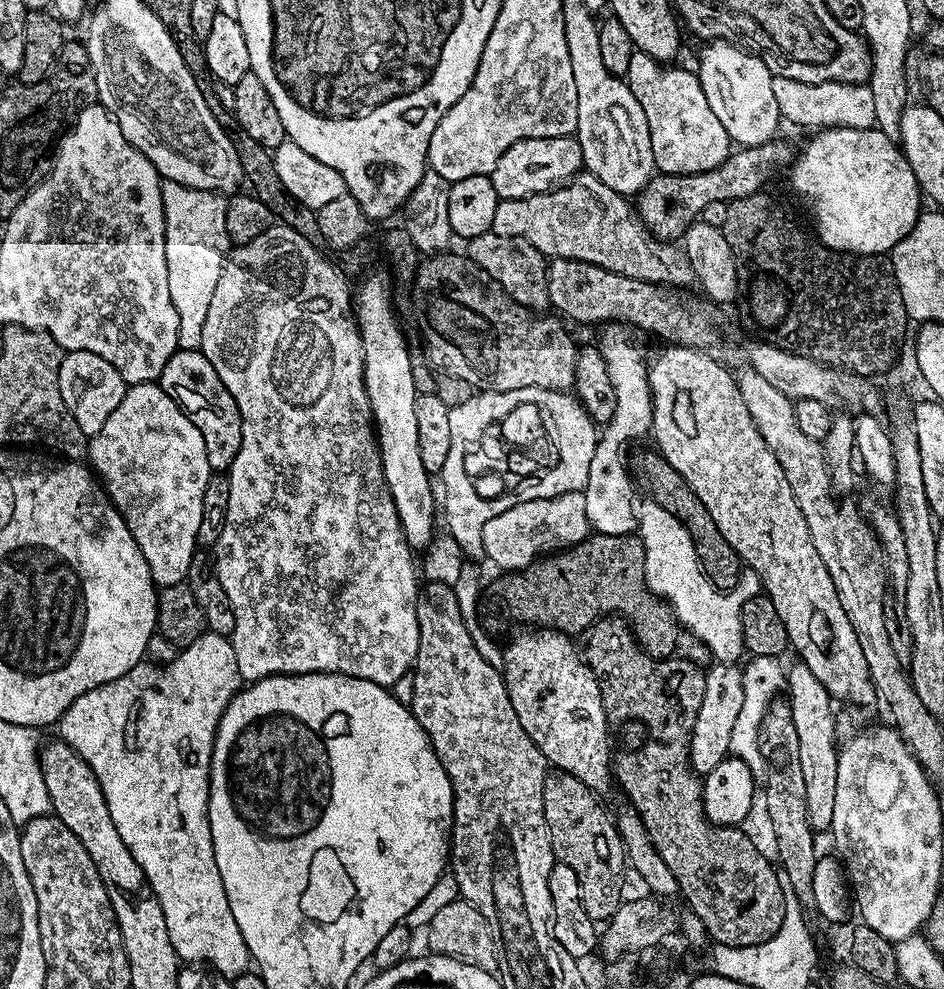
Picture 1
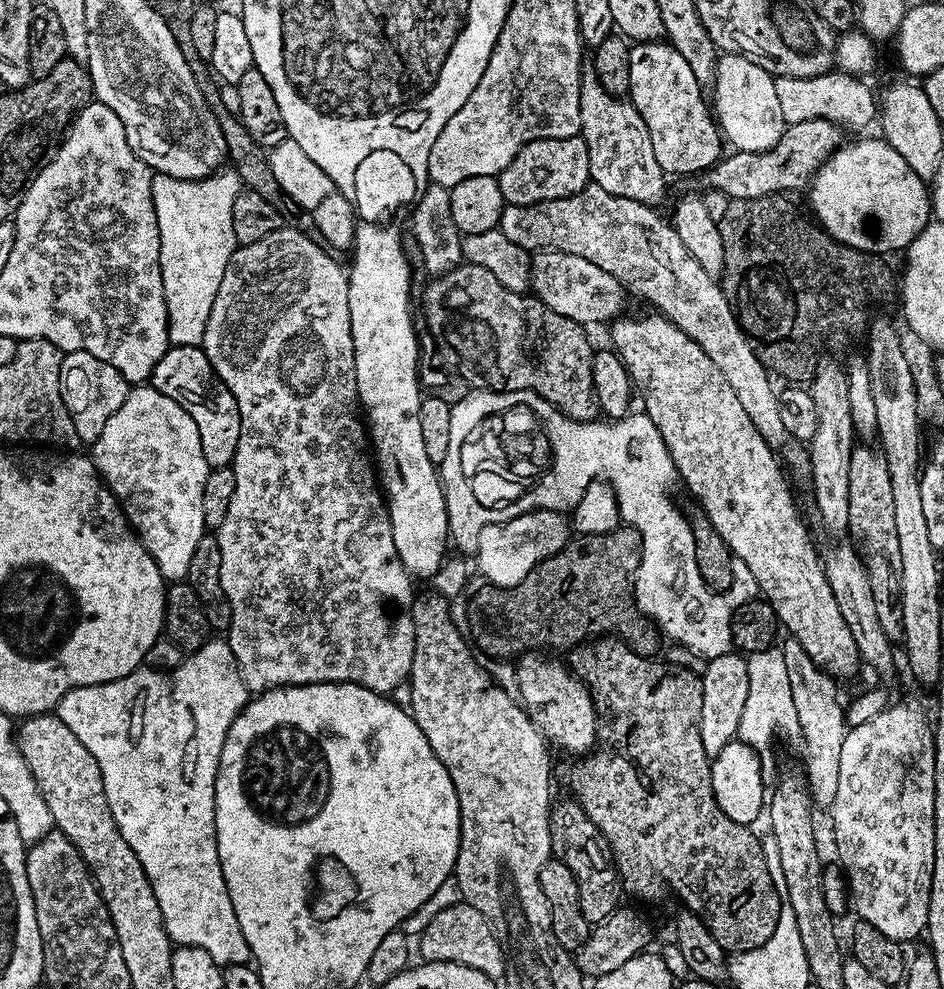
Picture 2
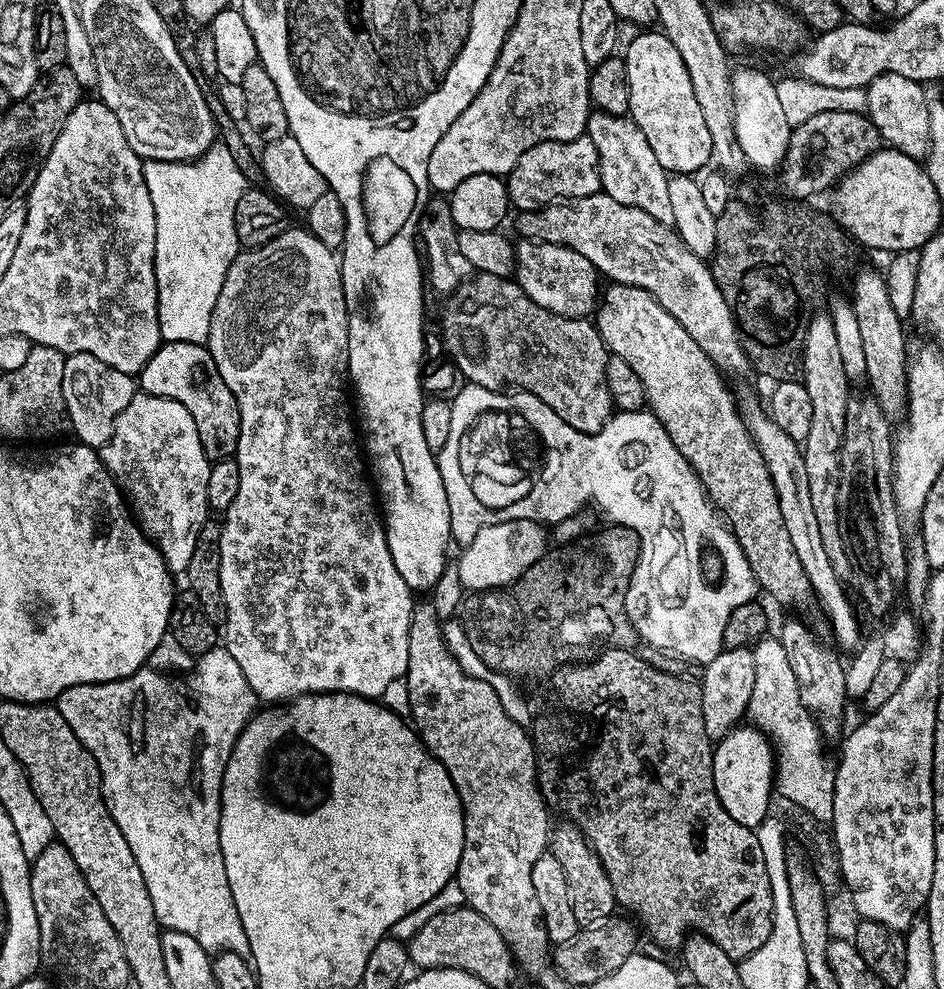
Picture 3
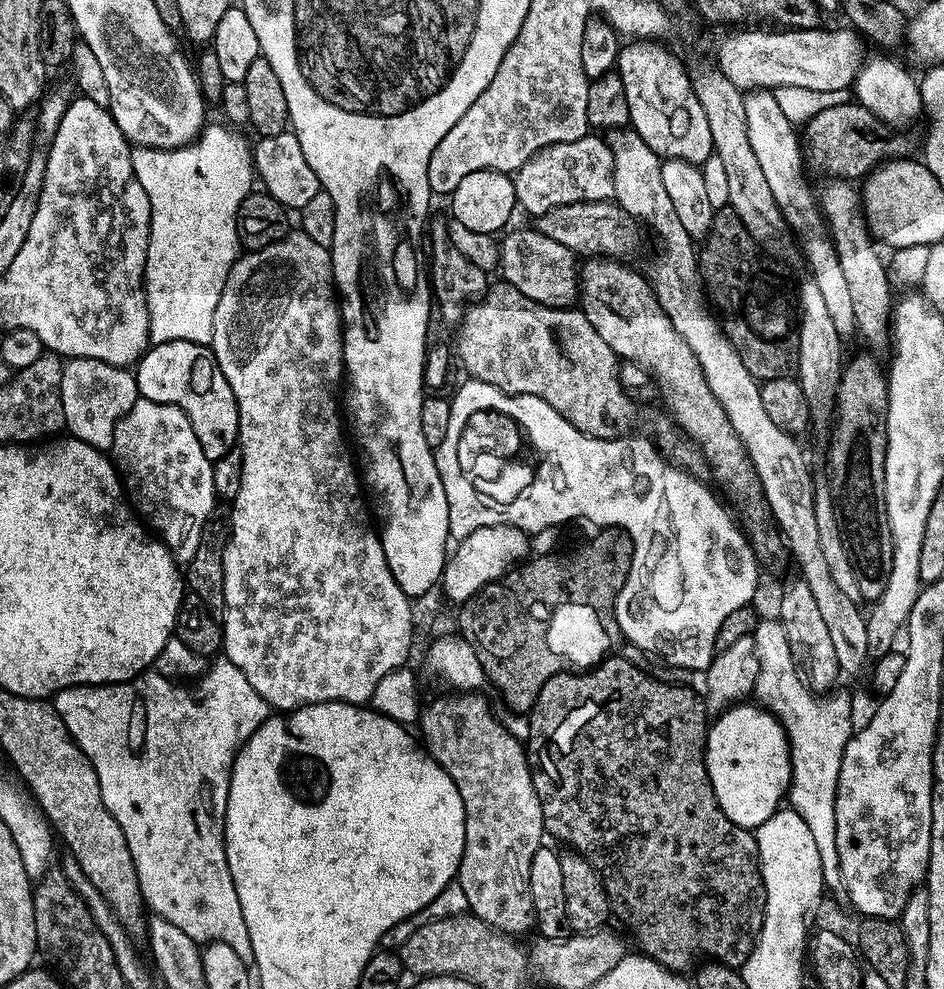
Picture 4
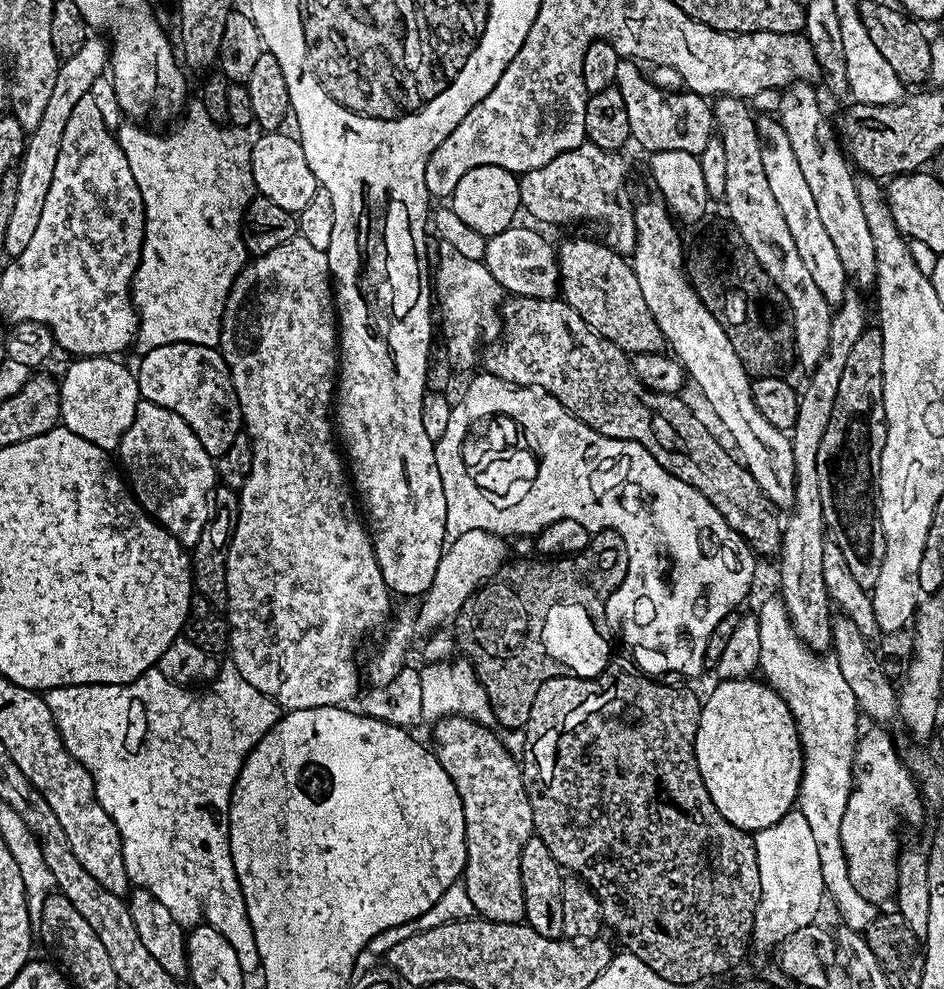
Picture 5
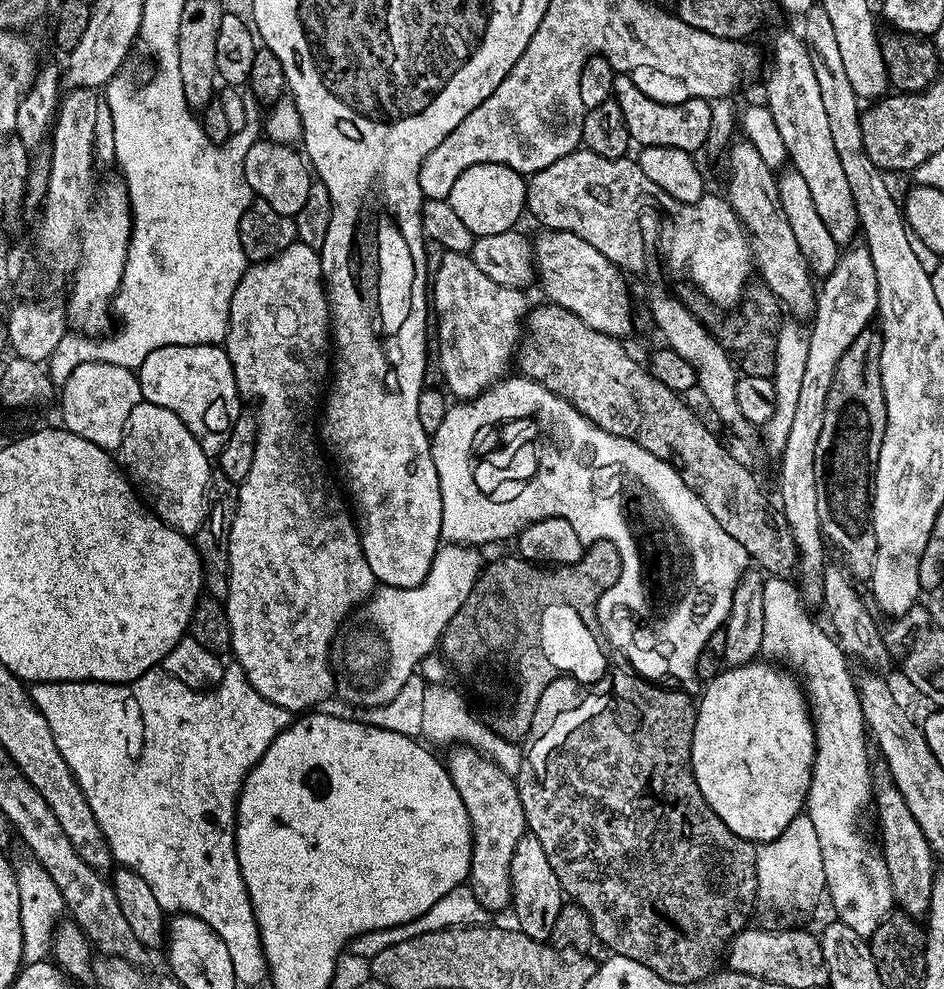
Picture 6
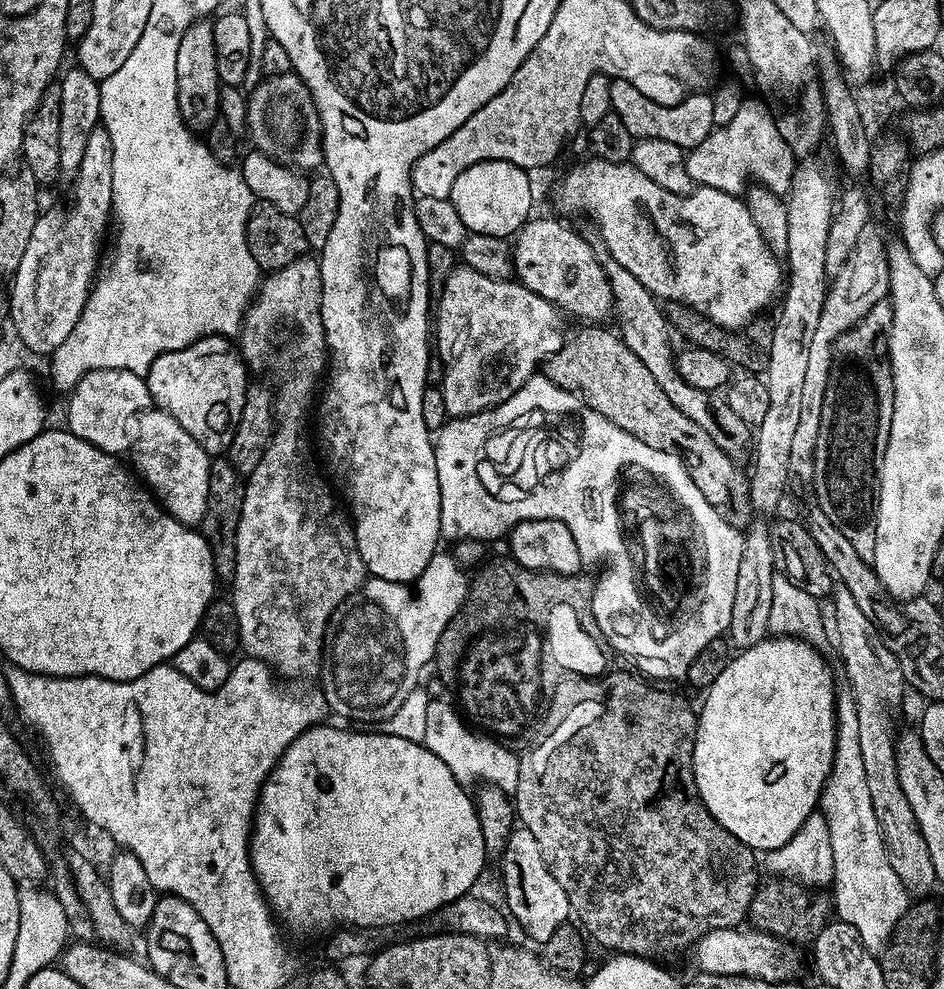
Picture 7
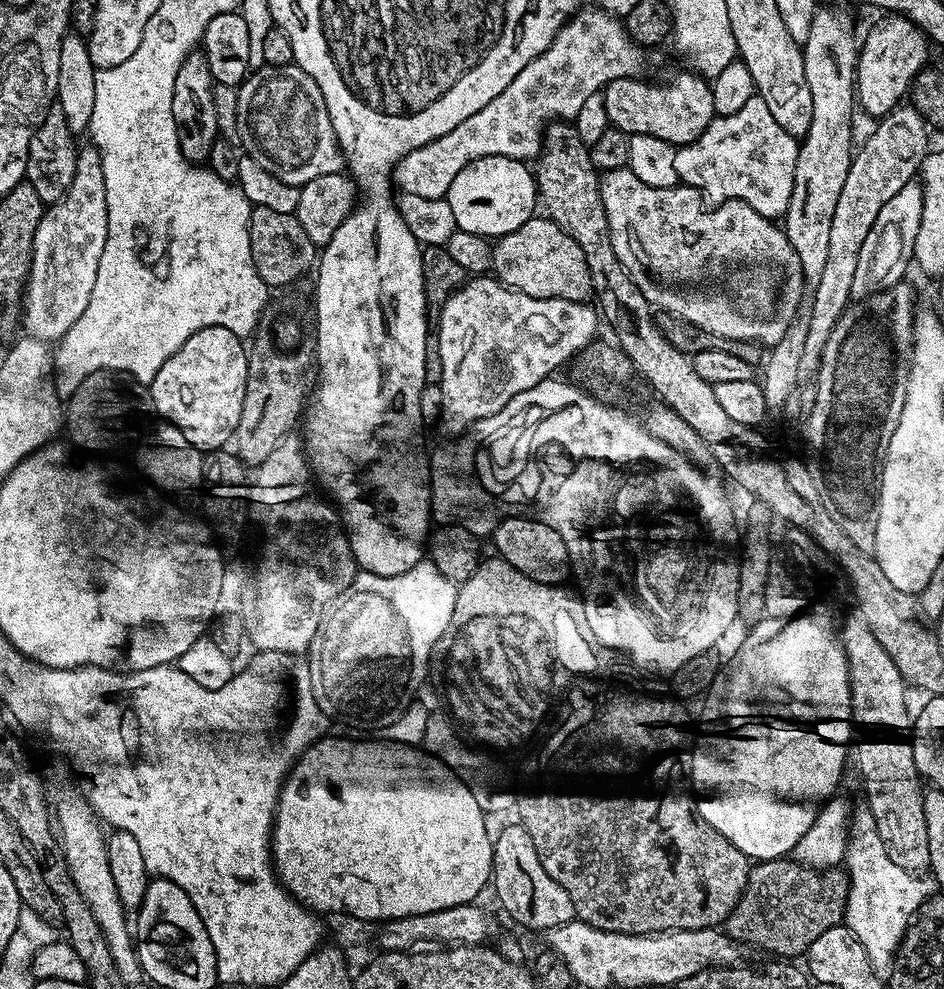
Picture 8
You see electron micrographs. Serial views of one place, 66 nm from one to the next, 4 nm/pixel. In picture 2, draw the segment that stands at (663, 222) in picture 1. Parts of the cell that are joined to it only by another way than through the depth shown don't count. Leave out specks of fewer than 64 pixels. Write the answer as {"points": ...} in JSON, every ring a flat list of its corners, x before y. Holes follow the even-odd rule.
{"points":[[829,120,798,122,785,127,782,138,768,152,738,152,725,155,707,169,707,187,713,192,726,194,729,200,762,198,773,194,793,194,811,185,816,171,841,147,841,125]]}

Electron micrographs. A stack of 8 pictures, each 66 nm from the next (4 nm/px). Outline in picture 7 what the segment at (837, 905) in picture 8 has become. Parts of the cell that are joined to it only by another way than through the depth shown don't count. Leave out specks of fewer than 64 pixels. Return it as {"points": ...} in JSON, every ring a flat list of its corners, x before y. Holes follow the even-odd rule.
{"points":[[792,878,768,879,772,880,766,881,765,884,763,881,757,887,756,897,753,898,748,911,751,927,761,932,768,932,771,936,777,936,780,940,795,942,800,946,815,941,816,936,830,922,834,912,834,904,829,893,824,890,813,890]]}

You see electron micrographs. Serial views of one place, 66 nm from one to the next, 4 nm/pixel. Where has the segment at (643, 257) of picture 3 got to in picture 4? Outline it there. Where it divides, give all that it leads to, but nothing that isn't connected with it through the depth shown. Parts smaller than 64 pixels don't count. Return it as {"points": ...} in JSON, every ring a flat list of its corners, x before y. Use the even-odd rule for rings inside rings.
{"points":[[607,200,598,202,582,202,558,206,546,214,535,217,534,227,537,232,546,234,546,238,554,238,554,242,562,242,571,252,584,258,607,256,609,258,628,258,636,248,637,221,629,212,623,212,620,205]]}

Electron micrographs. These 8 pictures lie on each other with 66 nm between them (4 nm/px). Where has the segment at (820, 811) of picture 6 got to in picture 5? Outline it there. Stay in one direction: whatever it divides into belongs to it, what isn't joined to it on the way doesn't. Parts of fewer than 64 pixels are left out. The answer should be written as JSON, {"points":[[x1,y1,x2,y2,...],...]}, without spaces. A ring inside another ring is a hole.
{"points":[[774,598,761,606,760,612,758,611,758,634,762,645,759,675,784,699,796,720,796,729,800,734,800,746,804,750,804,773,800,783,798,810,806,818,806,823,814,834,814,843,818,845,818,862,822,866,822,882,827,899,832,899,837,914,844,919,841,920,843,927,853,928,855,932,863,933,864,929,870,926,872,919,878,915,878,908,866,898,862,898,858,890,854,890,854,882,850,882,848,866,844,861,840,837,842,816,852,793,852,769,856,757,856,742,862,735,860,707,854,698,854,690,850,690,846,678,842,678,842,670,838,668,835,655,817,654,800,641,782,599]]}

